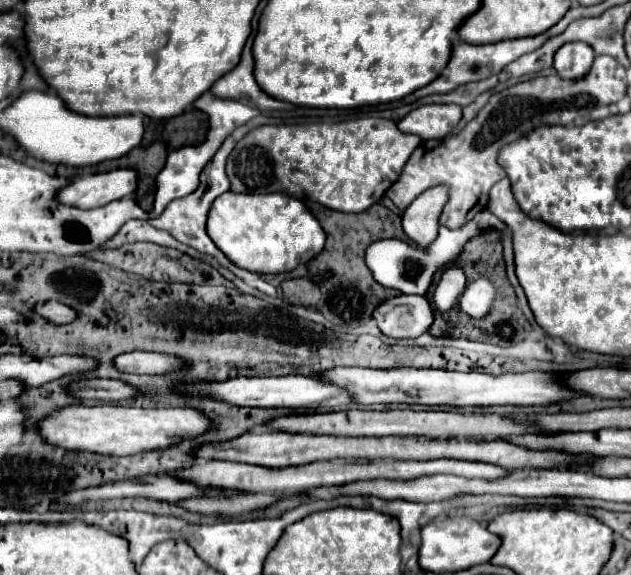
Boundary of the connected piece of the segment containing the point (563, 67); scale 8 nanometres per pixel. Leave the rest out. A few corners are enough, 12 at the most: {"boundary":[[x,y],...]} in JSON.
{"boundary":[[568,42],[554,56],[562,78],[584,76],[594,62],[592,48]]}

